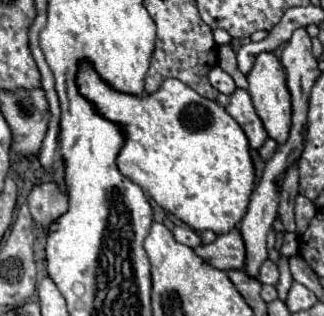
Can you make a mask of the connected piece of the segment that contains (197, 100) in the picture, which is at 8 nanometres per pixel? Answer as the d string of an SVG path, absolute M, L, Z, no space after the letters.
M88 60L78 62L76 86L80 96L92 102L100 116L118 124L122 130L124 144L116 158L118 170L136 182L166 212L174 214L194 230L212 230L216 234L232 230L242 220L248 208L248 198L254 190L254 164L250 158L246 134L242 132L240 124L222 106L218 106L218 102L200 96L176 78L166 78L154 94L124 94L108 86L108 82L96 74Z

